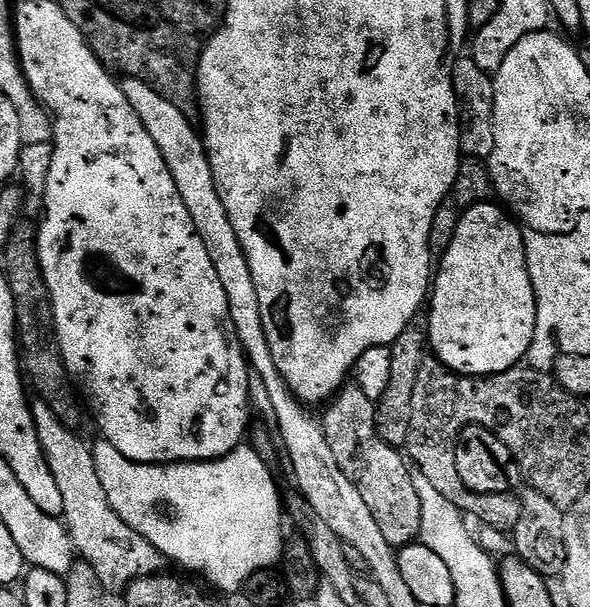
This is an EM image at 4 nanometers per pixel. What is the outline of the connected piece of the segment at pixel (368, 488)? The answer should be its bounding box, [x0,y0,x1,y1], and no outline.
[321,381,421,549]

